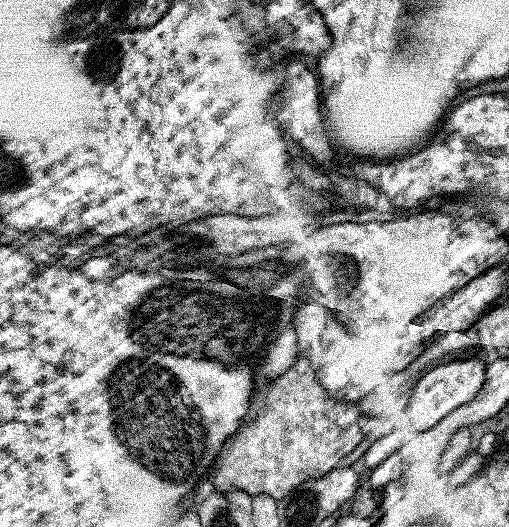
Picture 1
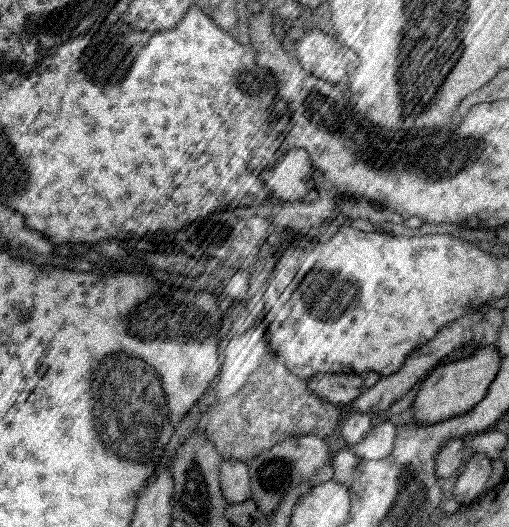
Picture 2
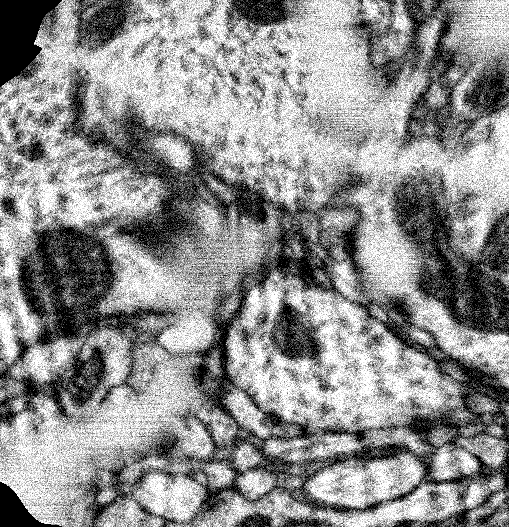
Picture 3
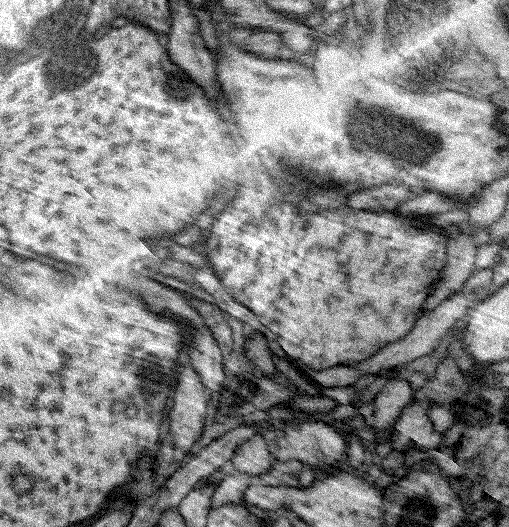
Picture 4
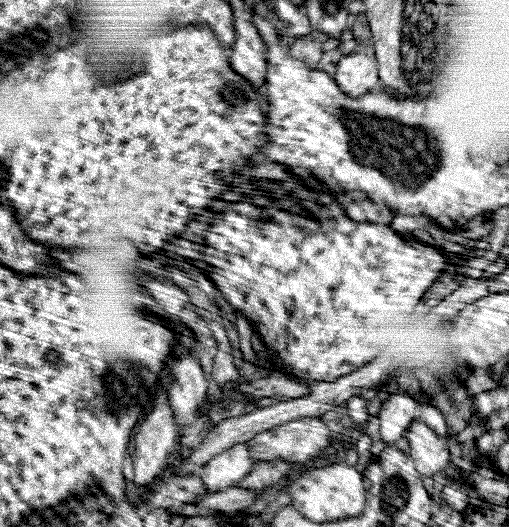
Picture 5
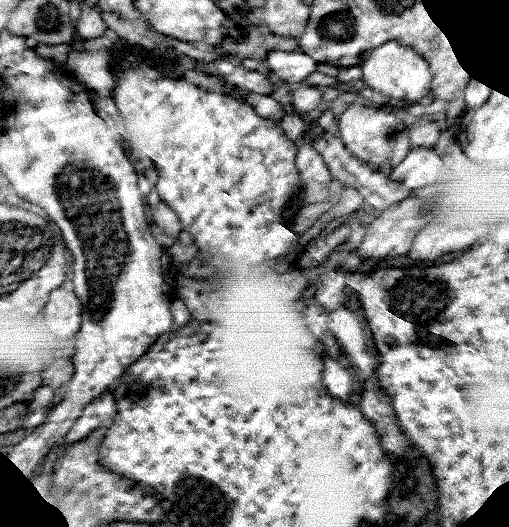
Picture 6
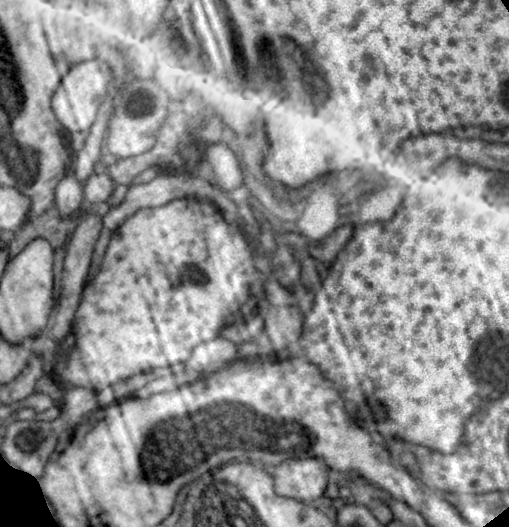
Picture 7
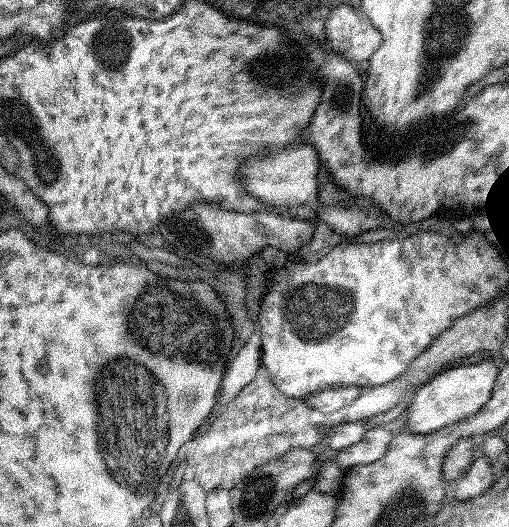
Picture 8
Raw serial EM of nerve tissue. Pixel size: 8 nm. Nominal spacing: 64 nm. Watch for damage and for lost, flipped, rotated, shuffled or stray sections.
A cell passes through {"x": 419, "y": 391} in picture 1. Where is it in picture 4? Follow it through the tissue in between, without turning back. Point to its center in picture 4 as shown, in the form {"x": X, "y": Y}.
{"x": 505, "y": 325}

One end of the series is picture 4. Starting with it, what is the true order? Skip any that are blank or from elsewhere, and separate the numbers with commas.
4, 5, 6, 7, 3, 2, 8, 1

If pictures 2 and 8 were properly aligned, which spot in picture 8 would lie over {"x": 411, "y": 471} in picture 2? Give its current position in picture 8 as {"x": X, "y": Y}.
{"x": 410, "y": 471}

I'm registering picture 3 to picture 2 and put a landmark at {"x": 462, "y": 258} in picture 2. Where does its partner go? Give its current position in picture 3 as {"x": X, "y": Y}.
{"x": 445, "y": 388}

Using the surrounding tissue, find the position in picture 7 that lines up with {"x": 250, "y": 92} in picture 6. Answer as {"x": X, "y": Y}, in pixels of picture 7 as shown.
{"x": 94, "y": 245}

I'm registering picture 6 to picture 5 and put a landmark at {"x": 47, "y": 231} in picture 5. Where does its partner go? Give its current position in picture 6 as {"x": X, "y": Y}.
{"x": 373, "y": 458}

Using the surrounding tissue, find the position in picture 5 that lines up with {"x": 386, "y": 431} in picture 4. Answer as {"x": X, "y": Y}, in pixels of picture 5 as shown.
{"x": 360, "y": 414}

